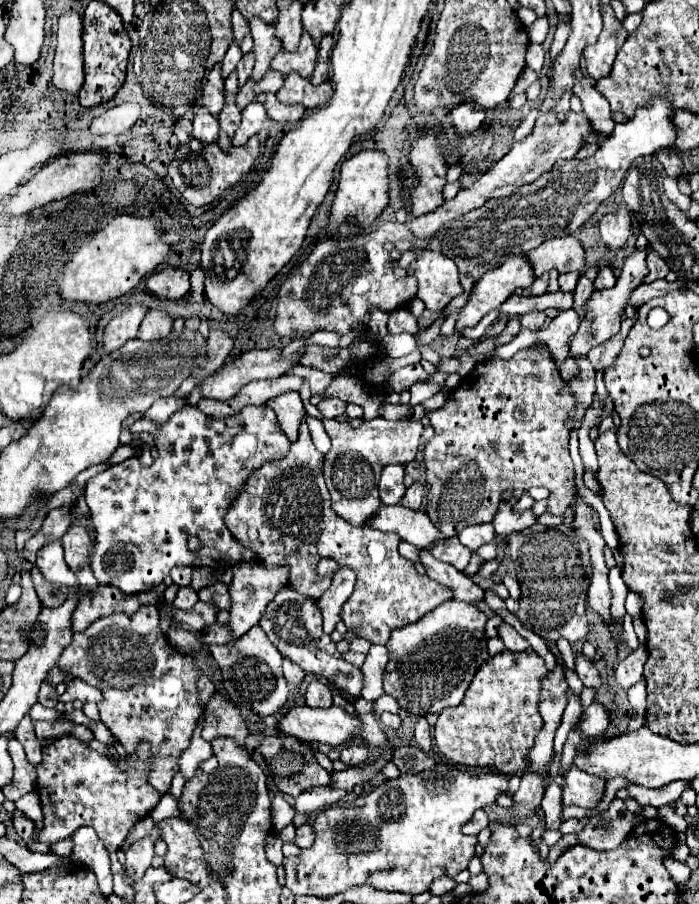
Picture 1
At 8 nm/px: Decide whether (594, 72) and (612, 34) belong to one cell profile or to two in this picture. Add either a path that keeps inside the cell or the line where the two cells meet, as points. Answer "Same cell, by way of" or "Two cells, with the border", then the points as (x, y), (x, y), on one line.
Same cell, by way of (602, 53)

